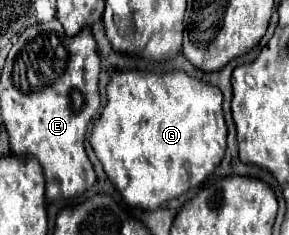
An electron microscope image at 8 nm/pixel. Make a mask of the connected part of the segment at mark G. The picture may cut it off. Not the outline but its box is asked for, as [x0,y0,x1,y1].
[90,69,226,209]

